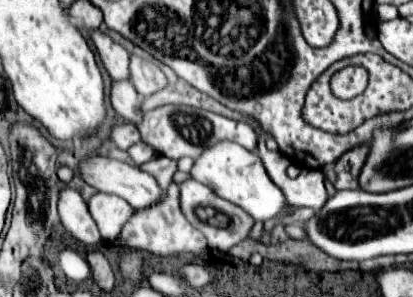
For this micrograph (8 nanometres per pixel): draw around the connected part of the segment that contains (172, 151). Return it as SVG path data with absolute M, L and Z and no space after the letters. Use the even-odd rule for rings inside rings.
M167 104L167 106L153 108L153 110L143 114L143 120L139 122L137 130L139 130L145 144L155 148L161 156L167 156L167 158L173 158L173 160L179 160L181 156L197 158L205 148L213 146L219 140L233 140L233 142L245 146L247 150L257 148L257 134L251 128L251 124L235 122L235 120L229 120L229 118L219 116L215 112L201 114L197 108L191 108L191 106L171 106L171 104Z

